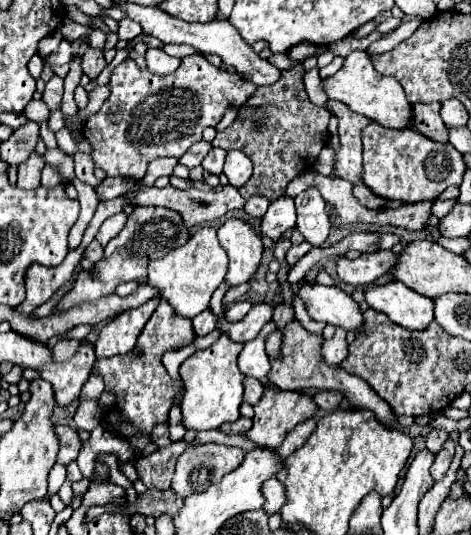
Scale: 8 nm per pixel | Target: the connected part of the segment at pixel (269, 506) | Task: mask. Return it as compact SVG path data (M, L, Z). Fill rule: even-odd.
M271 478L263 486L263 494L267 496L267 504L263 506L263 510L269 514L279 512L279 508L283 506L283 484L277 478Z

